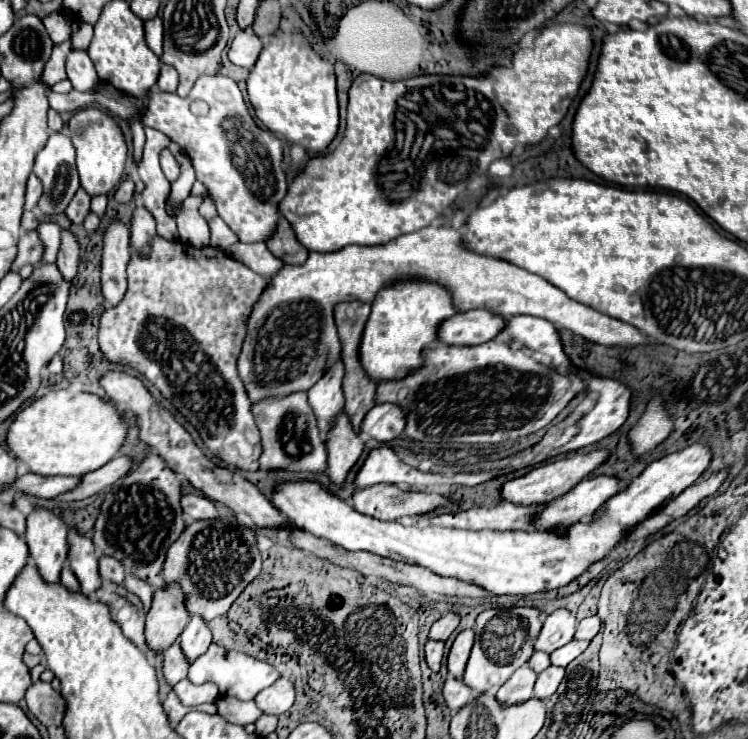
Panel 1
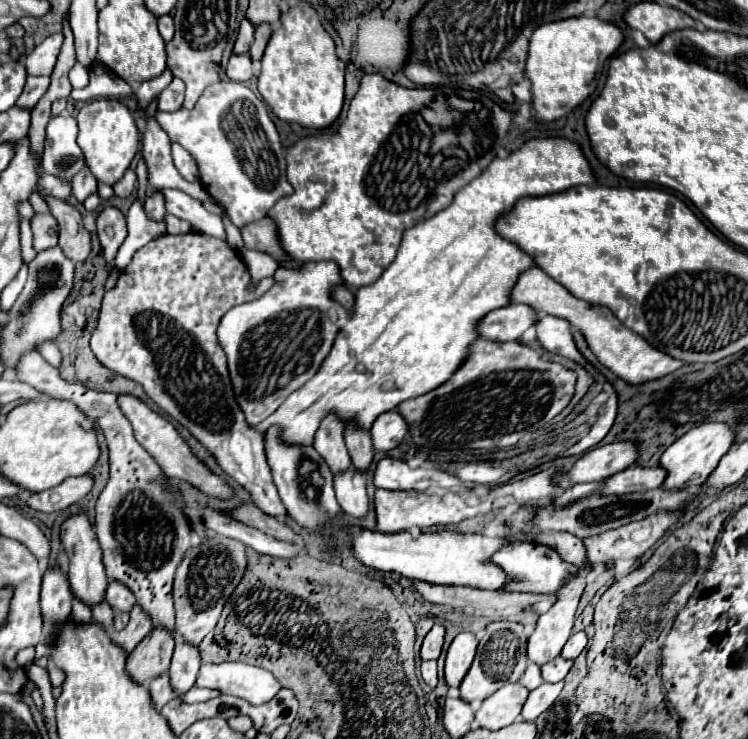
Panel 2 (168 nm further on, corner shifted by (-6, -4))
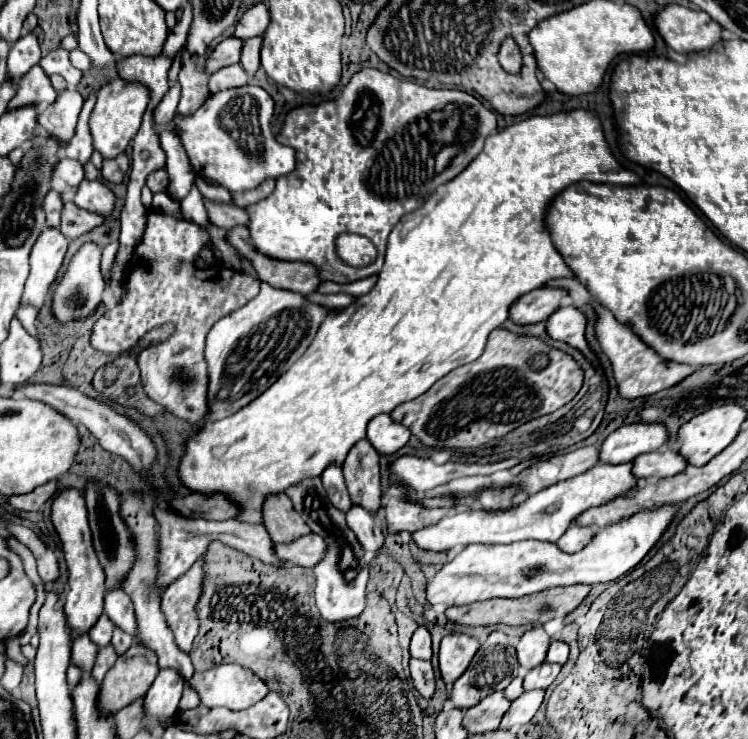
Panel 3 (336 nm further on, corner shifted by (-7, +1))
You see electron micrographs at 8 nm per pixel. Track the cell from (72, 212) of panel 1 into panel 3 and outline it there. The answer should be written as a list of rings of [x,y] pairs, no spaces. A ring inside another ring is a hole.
[[[93,90],[87,96],[83,110],[81,110],[81,116],[79,116],[79,122],[77,122],[77,128],[75,128],[75,134],[65,148],[65,156],[77,158],[81,164],[85,164],[91,158],[91,152],[93,152],[93,138],[91,138],[91,130],[89,130],[89,114],[91,114],[95,102],[97,102],[97,90]]]

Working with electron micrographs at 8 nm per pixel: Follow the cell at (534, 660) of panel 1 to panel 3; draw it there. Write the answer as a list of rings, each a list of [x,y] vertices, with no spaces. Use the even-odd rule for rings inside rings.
[[[521,676],[513,678],[513,680],[511,680],[511,684],[509,684],[509,686],[503,690],[505,698],[507,698],[507,700],[515,700],[517,696],[521,696],[521,694],[523,694],[523,688],[521,688],[521,684],[523,684],[523,678],[521,678]]]

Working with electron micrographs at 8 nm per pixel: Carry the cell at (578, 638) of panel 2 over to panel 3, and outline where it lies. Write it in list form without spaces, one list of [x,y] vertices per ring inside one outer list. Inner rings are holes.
[[[551,642],[549,644],[549,650],[547,650],[547,658],[545,658],[545,662],[555,662],[555,664],[559,664],[559,666],[563,666],[565,662],[567,662],[567,658],[569,658],[569,646],[565,644],[565,642]]]

